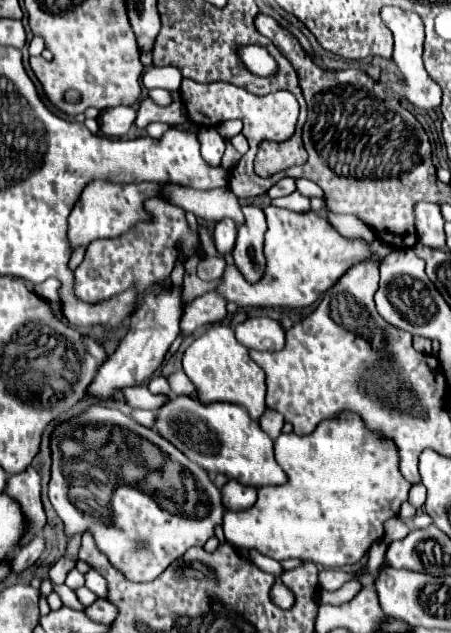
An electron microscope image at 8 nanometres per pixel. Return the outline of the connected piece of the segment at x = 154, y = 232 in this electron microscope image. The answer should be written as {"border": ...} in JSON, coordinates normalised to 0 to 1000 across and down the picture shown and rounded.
{"border":[[[333,314],[324,330],[337,340],[337,352],[306,352],[266,374],[213,378],[195,387],[191,406],[169,425],[169,466],[182,476],[217,479],[279,460],[293,450],[319,463],[333,450],[377,438],[395,406],[395,387],[404,387],[412,406],[426,403],[439,384],[439,368],[421,365],[408,333],[390,324],[364,321],[359,314]]]}

